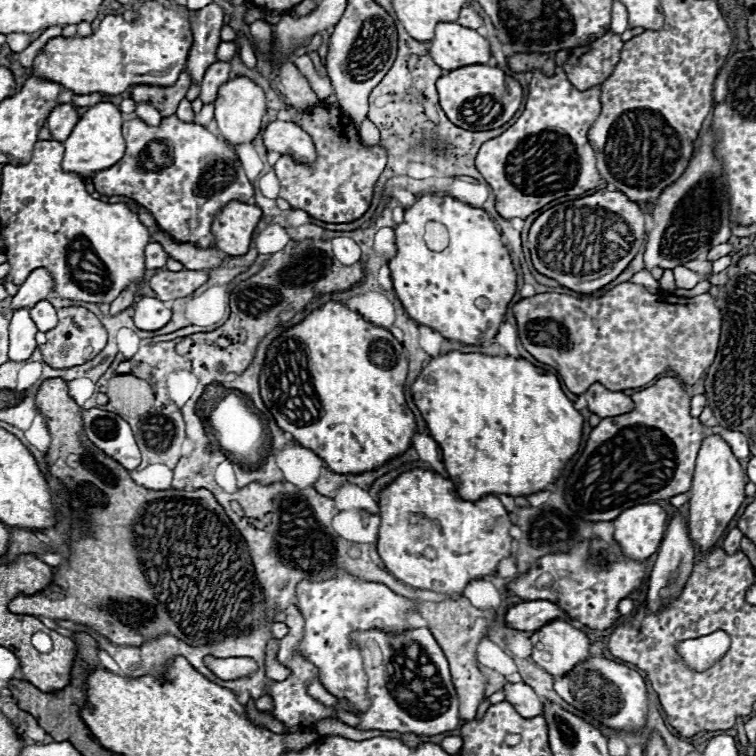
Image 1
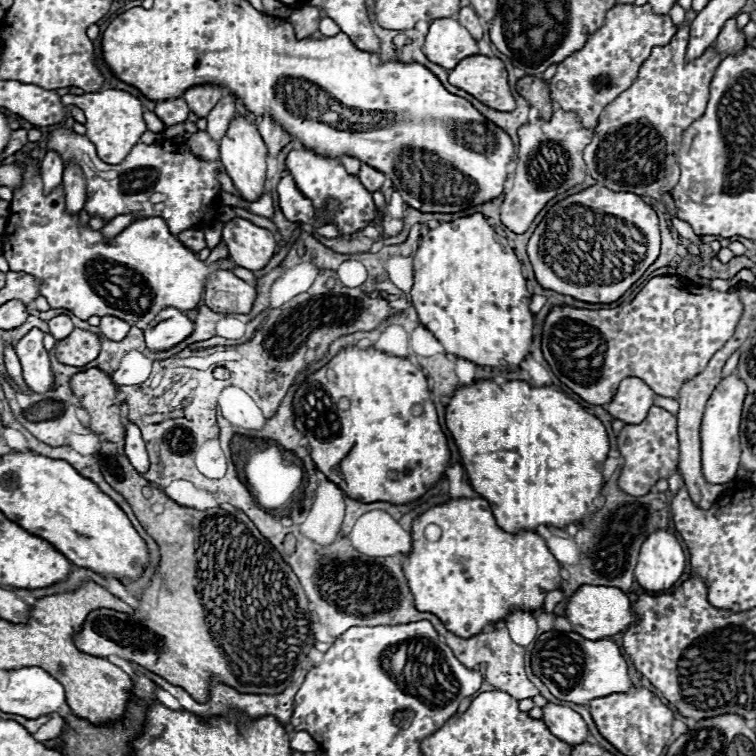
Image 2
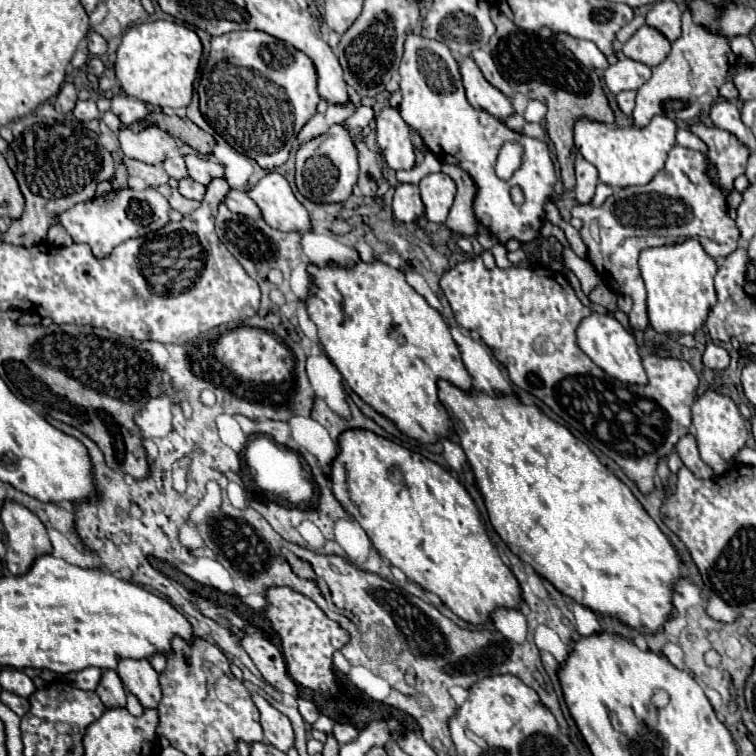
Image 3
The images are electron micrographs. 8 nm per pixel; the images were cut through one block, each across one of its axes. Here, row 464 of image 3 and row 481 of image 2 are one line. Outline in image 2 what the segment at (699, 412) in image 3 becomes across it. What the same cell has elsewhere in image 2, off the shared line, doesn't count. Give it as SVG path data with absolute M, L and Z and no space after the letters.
M736 372L722 378L722 382L714 388L702 418L702 472L710 484L726 484L736 476L738 460L740 460L740 420L742 420L742 404L746 398L746 384L740 380Z

